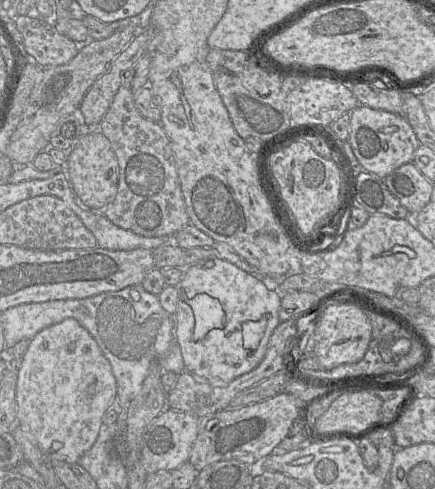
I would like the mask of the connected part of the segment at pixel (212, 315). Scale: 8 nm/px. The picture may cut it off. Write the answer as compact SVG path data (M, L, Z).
M199 293L190 300L190 306L195 317L194 341L200 341L212 329L224 327L225 314L216 298Z

